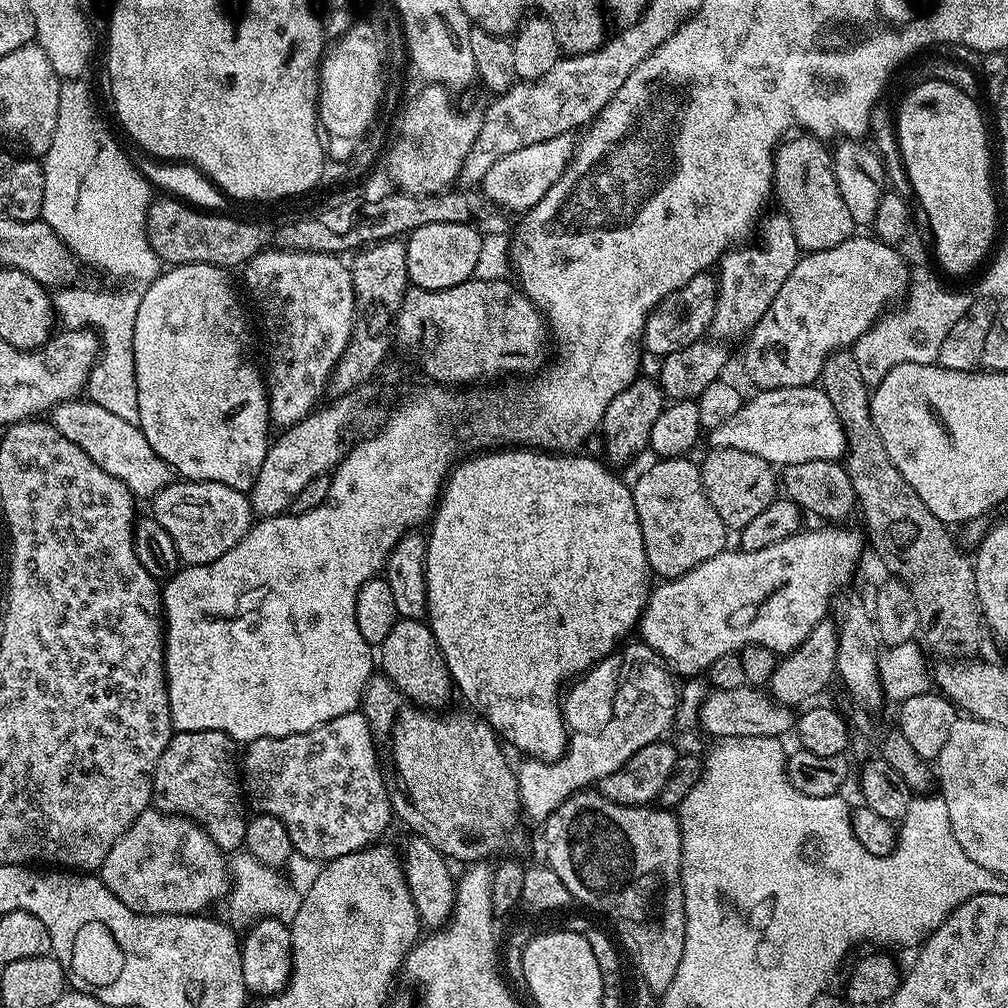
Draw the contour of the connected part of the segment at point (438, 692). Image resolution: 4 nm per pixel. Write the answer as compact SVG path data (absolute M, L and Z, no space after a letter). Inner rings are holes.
M397 619L394 630L390 630L390 634L386 634L386 638L378 645L378 668L383 675L387 676L390 683L413 704L425 710L444 710L449 707L448 699L454 696L452 675L442 658L442 650L434 638L432 629L424 620Z

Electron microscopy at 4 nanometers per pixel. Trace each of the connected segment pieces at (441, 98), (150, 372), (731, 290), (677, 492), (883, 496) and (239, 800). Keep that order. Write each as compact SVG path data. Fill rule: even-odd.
M439 84L437 88L429 88L415 102L408 100L404 104L404 112L402 108L399 117L401 139L393 152L393 176L390 179L399 191L408 188L423 196L435 196L459 181L462 162L466 162L466 156L478 138L481 113L459 112L451 98L449 89Z
M178 264L161 271L155 280L147 285L144 293L138 296L138 318L134 322L134 372L138 382L138 426L154 446L154 454L172 467L173 473L185 481L209 480L212 483L224 483L240 492L251 493L258 470L262 470L262 458L266 458L270 435L270 417L268 414L268 386L265 377L244 357L244 348L240 345L240 335L244 332L244 316L240 313L240 304L236 301L236 292L232 289L232 280L227 271L209 264Z
M779 210L773 212L773 216L763 217L758 228L760 241L757 244L748 242L743 246L733 247L720 257L711 339L733 342L739 336L740 339L747 337L750 329L762 318L762 314L770 310L774 294L778 294L782 282L786 282L790 270L794 270L796 261L802 255L800 247L796 245L790 220Z
M677 458L675 460L657 459L640 477L636 484L631 485L634 498L634 510L638 510L638 526L642 526L642 542L646 550L648 565L653 573L664 580L676 580L682 574L694 570L694 566L702 566L706 558L714 558L714 554L725 551L724 544L730 536L729 529L724 527L722 518L718 518L718 512L714 506L710 506L710 500L706 498L706 492L702 486L702 474L700 464L692 461L692 458Z
M841 350L826 358L818 384L826 398L830 398L830 406L834 406L846 434L846 467L859 511L864 511L867 543L892 571L889 573L902 581L911 594L920 619L923 643L929 649L932 647L940 658L965 660L973 657L980 644L980 632L982 636L973 561L956 552L956 544L948 533L951 532L949 525L926 510L918 494L910 490L890 462L886 446L882 446L882 438L878 438L874 426L870 386L862 378L854 354L850 350Z
M176 732L166 750L162 750L162 758L158 758L156 772L152 775L152 804L162 812L171 812L174 816L186 816L196 821L204 827L206 834L210 834L210 838L219 848L232 854L244 848L250 819L246 796L238 783L241 776L242 764L238 759L237 741L230 739L225 732Z

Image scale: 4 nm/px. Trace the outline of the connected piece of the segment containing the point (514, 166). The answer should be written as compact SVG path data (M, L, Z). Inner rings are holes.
M566 134L514 150L513 153L506 154L490 166L481 184L481 191L505 211L523 214L540 202L546 191L550 190L554 182L561 177L565 166L572 159L575 145L575 139L570 134Z

